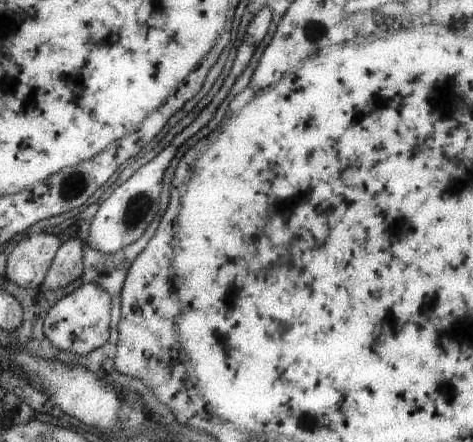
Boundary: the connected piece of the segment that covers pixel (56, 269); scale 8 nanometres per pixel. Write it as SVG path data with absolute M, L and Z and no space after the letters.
M69 238L60 244L38 287L40 291L60 289L82 275L83 245L84 243L76 238Z

